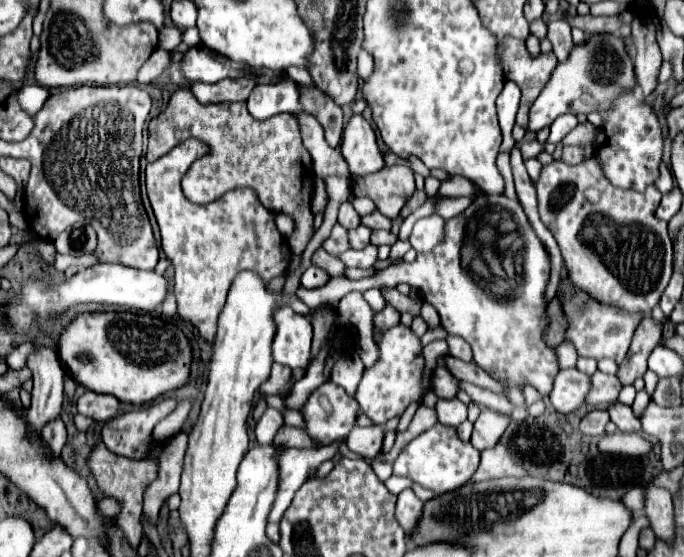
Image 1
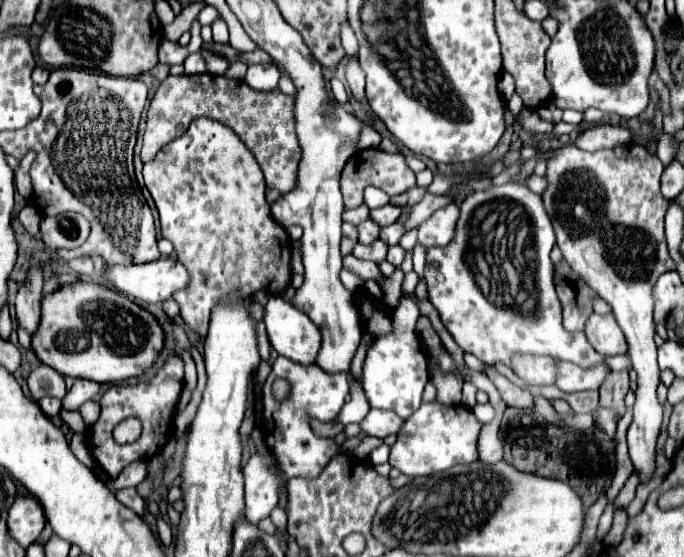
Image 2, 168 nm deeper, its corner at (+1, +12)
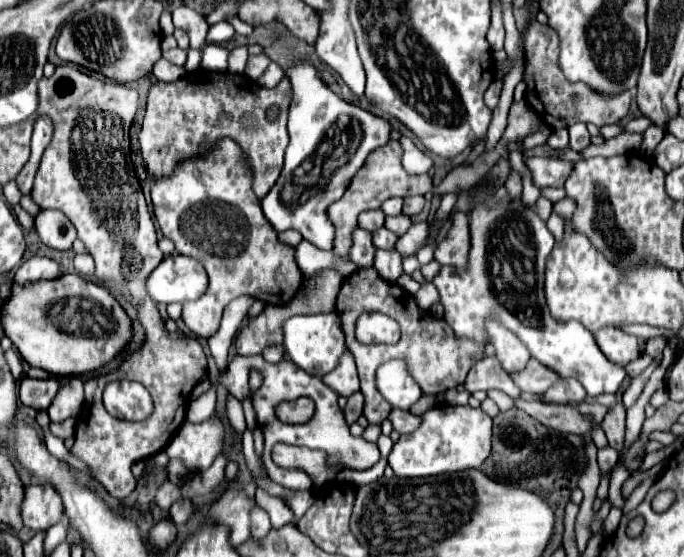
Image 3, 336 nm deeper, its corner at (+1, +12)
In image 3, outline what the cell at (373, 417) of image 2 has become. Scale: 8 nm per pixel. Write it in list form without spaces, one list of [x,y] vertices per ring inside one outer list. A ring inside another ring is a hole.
[[[397,408],[391,410],[389,420],[391,420],[391,424],[393,424],[393,430],[397,430],[399,434],[411,434],[411,432],[421,424],[419,416],[415,416],[415,414],[411,414],[411,412],[399,412]]]

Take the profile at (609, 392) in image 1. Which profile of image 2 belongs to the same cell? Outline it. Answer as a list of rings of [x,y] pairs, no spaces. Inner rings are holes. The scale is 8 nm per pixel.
[[[559,362],[559,372],[555,386],[563,392],[579,392],[579,390],[599,390],[607,372],[605,368],[597,366],[591,370],[581,370],[571,362]]]

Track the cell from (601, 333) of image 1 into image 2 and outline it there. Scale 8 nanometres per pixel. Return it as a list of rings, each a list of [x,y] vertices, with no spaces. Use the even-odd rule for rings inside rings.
[[[593,314],[585,324],[585,334],[587,334],[589,342],[593,344],[593,348],[603,356],[627,354],[625,336],[613,314],[609,314],[609,316]]]

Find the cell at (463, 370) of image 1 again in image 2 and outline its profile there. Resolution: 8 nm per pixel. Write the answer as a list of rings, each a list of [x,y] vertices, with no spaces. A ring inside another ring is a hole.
[[[489,368],[487,374],[493,380],[493,384],[497,386],[499,394],[507,402],[507,406],[513,406],[513,408],[535,408],[535,402],[533,402],[529,392],[525,392],[523,388],[515,386],[511,380],[507,380],[499,372],[495,372],[495,368]]]

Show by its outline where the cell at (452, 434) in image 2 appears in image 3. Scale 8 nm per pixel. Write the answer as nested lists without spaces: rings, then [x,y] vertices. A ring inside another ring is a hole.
[[[437,405],[421,416],[421,426],[413,434],[405,434],[393,444],[389,466],[401,478],[435,476],[463,468],[479,468],[491,454],[491,428],[493,420],[481,408]]]

